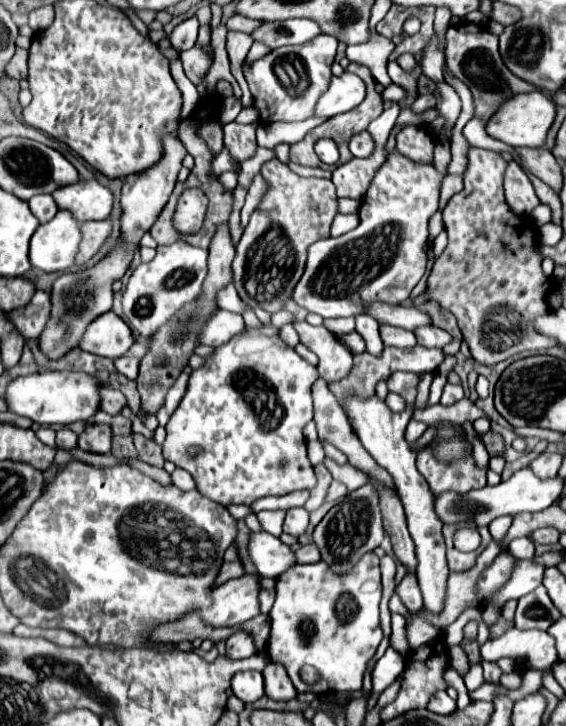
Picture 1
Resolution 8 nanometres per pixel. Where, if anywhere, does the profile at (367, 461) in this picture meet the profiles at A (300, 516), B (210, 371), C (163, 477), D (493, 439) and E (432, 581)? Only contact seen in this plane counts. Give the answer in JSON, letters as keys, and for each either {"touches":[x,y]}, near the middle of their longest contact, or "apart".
{"A":"apart","B":{"touches":[312,398]},"C":"apart","D":"apart","E":{"touches":[363,445]}}

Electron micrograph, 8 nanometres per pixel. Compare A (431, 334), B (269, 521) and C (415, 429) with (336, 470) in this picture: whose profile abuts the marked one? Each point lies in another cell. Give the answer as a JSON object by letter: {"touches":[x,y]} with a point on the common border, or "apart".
{"A":"apart","B":"apart","C":"apart"}

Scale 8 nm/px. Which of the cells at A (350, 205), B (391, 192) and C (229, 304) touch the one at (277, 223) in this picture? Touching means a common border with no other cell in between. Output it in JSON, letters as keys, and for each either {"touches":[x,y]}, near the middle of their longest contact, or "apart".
{"A":{"touches":[336,204]},"B":{"touches":[305,262]},"C":{"touches":[239,294]}}

